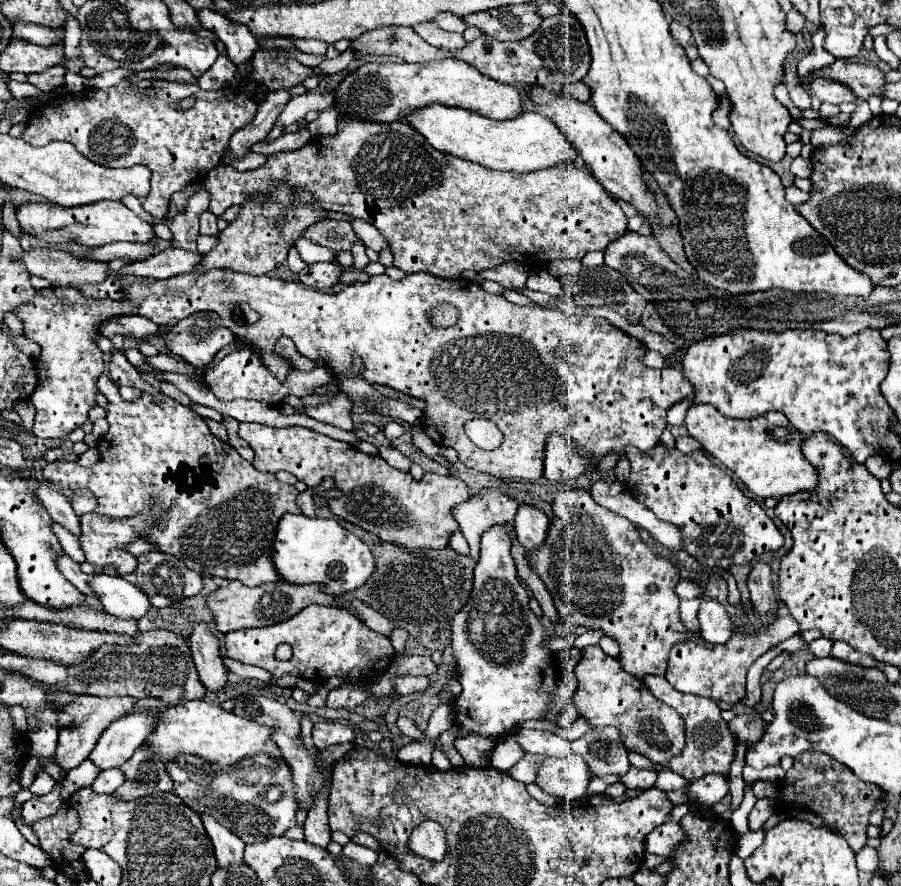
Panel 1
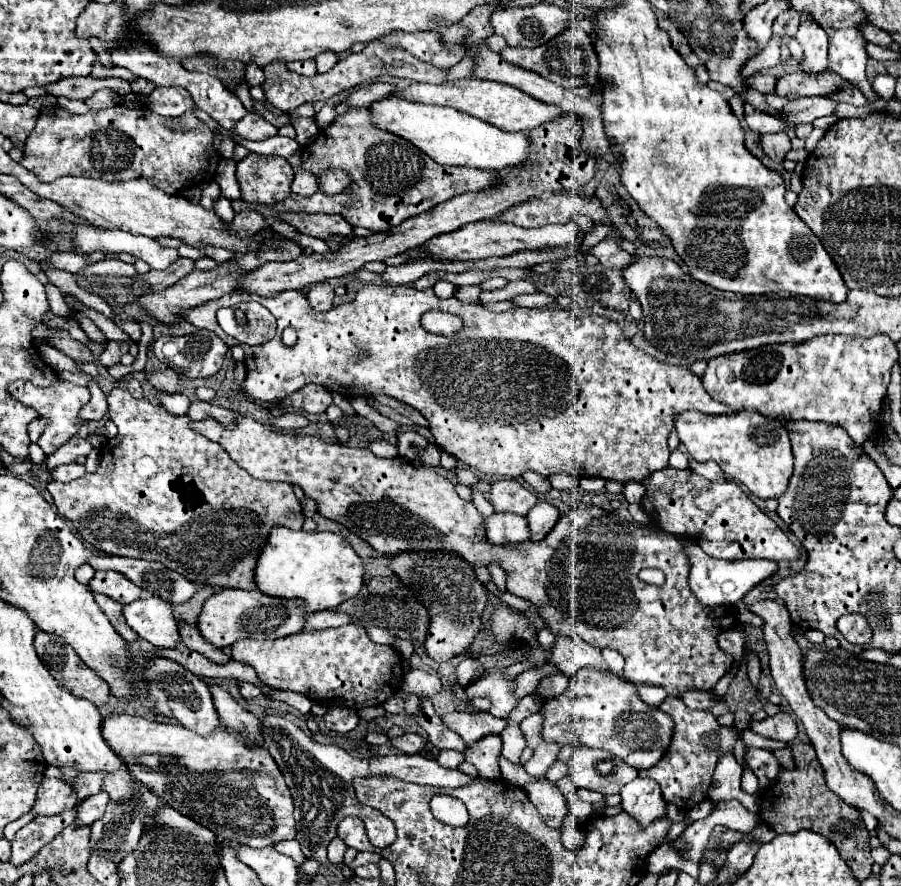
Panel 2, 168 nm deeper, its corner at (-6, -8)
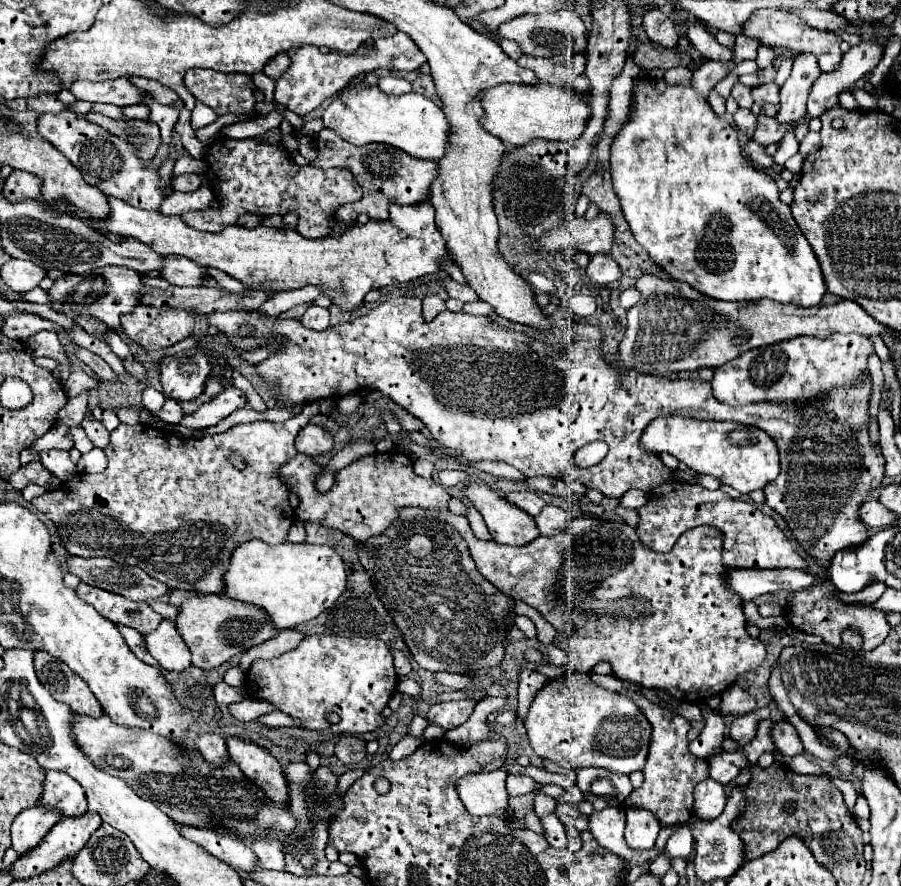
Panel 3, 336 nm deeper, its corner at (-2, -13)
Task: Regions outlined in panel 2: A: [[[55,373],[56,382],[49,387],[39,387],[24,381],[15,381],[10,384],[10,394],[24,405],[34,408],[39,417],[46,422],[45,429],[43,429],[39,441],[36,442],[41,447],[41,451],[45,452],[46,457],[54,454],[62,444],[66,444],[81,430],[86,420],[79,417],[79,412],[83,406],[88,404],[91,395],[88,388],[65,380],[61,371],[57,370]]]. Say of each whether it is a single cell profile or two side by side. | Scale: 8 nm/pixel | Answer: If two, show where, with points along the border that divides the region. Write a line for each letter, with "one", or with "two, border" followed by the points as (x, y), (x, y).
A: one

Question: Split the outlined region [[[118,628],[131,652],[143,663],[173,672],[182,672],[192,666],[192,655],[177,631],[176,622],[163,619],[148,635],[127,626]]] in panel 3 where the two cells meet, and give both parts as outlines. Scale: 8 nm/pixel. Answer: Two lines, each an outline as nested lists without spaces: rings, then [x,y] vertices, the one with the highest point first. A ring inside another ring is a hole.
[[[163,619],[157,629],[144,638],[149,654],[163,669],[182,672],[192,666],[192,655],[177,631],[176,622]]]
[[[118,626],[118,628],[121,635],[123,635],[123,638],[125,638],[129,649],[131,649],[131,652],[134,653],[138,659],[141,659],[141,661],[143,661],[143,663],[147,663],[147,665],[152,665],[152,667],[161,670],[159,662],[149,654],[149,650],[146,647],[146,641],[142,633],[139,633],[136,629],[132,629],[127,626]]]

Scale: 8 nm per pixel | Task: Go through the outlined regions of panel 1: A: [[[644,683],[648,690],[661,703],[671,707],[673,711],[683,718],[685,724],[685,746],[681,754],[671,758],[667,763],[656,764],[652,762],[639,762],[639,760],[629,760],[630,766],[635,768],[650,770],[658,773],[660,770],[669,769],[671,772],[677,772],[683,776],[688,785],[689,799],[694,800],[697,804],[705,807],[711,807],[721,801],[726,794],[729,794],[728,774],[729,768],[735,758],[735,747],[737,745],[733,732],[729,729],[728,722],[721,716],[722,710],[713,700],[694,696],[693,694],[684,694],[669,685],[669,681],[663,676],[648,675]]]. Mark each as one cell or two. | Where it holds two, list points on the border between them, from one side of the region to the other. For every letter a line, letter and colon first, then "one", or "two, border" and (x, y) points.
A: two, border (727, 775), (720, 772), (709, 772), (689, 783)

